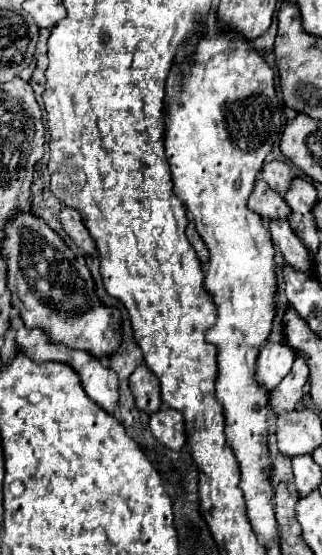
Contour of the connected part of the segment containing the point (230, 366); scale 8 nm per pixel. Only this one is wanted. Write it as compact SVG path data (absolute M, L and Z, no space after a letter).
M215 17L207 21L203 27L203 37L195 47L191 69L187 77L179 77L179 69L175 67L171 71L169 83L167 83L167 107L165 107L165 151L167 161L171 165L173 175L173 191L175 195L185 203L187 211L195 219L197 233L205 241L211 261L209 271L205 277L205 287L213 295L213 301L217 303L217 323L213 329L209 329L207 337L209 343L215 343L219 349L219 377L217 377L217 399L223 405L225 413L225 437L229 447L235 453L235 459L239 463L241 481L239 489L245 495L247 515L257 535L267 539L269 535L277 535L277 521L275 511L271 505L273 487L269 485L269 473L271 473L271 461L267 451L267 419L273 415L273 411L267 409L267 397L261 387L257 389L257 383L253 379L253 367L255 359L261 351L261 347L267 343L271 321L275 315L275 249L269 231L263 227L261 215L251 211L247 207L247 197L255 187L255 177L263 167L263 161L267 153L271 151L273 143L281 137L283 129L283 105L279 103L275 95L273 85L273 71L265 63L261 55L257 55L245 39L239 35L223 35L221 29L215 23Z

